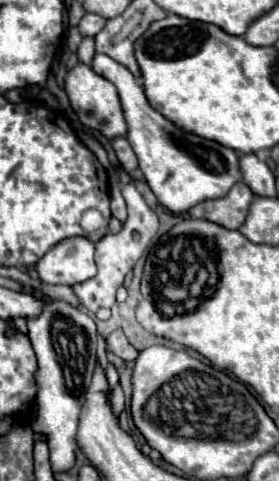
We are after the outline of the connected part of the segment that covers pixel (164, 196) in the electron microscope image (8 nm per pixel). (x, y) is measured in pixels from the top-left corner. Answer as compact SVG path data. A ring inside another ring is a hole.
M96 54L92 60L92 68L96 74L108 78L118 88L120 104L128 124L126 138L138 158L138 166L148 186L156 194L158 202L164 204L170 212L184 214L198 202L210 198L222 198L238 180L242 180L238 168L238 156L234 150L214 140L200 138L188 130L182 130L166 116L162 116L158 110L154 110L146 100L142 84L134 78L130 70L126 70L126 66L114 62L106 54Z

